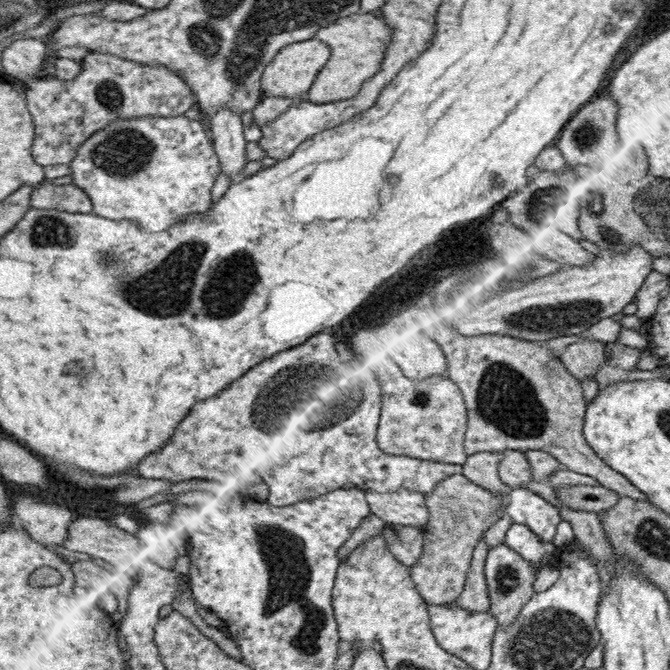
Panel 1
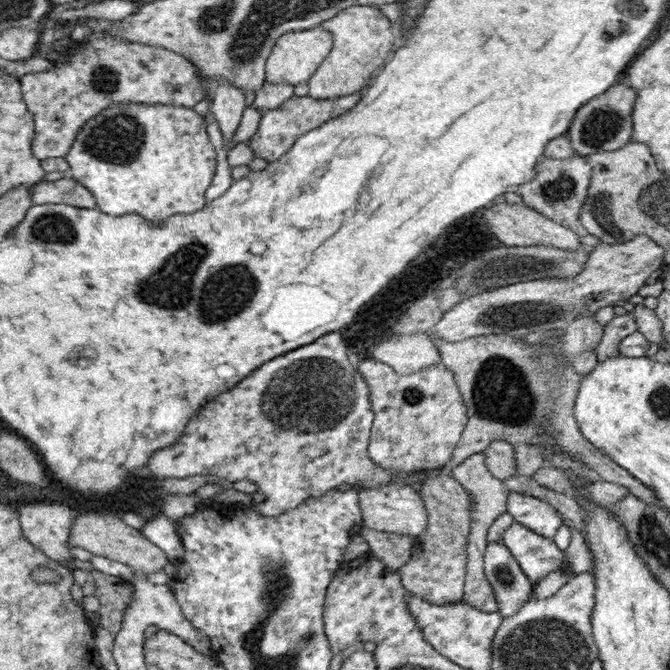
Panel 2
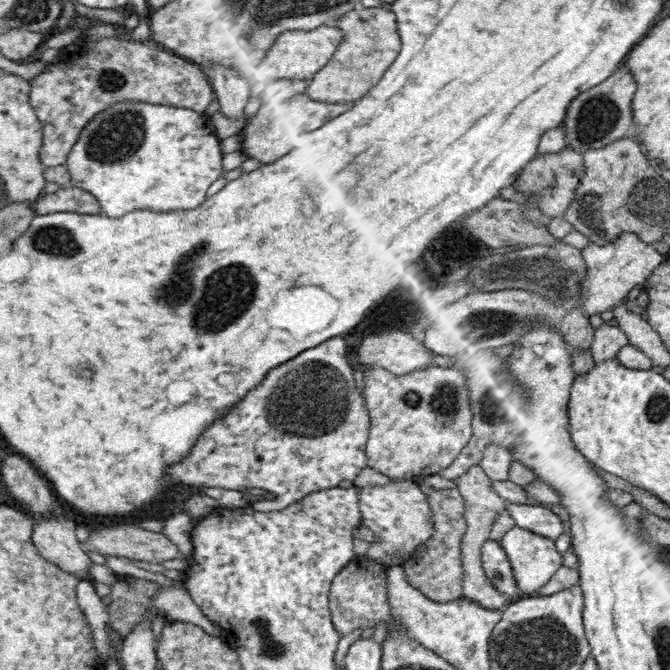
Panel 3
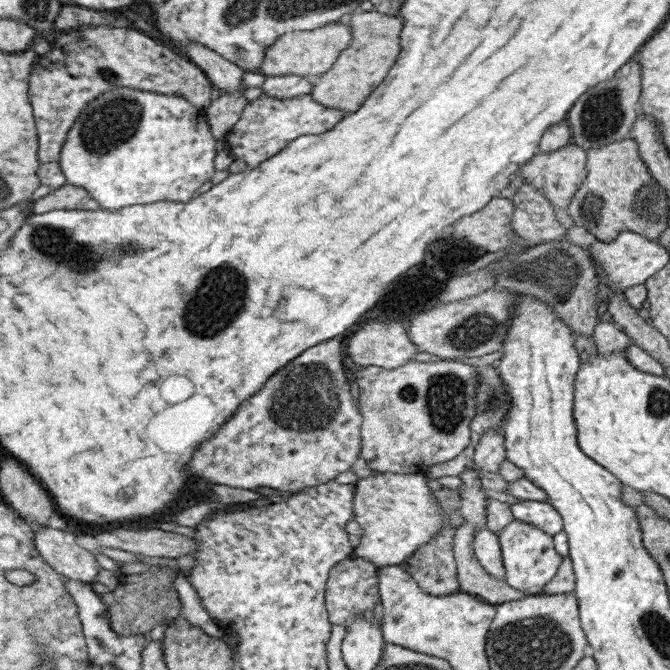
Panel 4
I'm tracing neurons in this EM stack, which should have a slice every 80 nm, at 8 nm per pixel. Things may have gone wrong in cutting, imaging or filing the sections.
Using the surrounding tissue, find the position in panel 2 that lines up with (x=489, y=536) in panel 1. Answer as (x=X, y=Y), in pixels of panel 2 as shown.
(x=486, y=538)

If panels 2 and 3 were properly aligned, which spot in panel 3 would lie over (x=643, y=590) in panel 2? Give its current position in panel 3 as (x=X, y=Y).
(x=640, y=586)

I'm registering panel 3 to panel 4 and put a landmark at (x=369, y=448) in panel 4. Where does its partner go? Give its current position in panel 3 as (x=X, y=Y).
(x=371, y=451)

